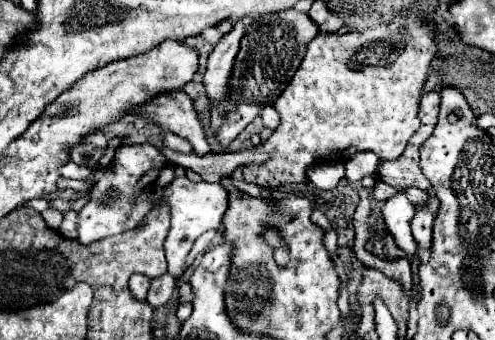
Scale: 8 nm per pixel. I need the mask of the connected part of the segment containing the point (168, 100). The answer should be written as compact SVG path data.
M183 91L163 93L163 95L151 99L149 103L145 103L145 107L141 107L141 109L147 111L145 119L187 139L199 157L213 153L211 145L207 141L203 123L193 107L193 99L187 93L183 93Z

